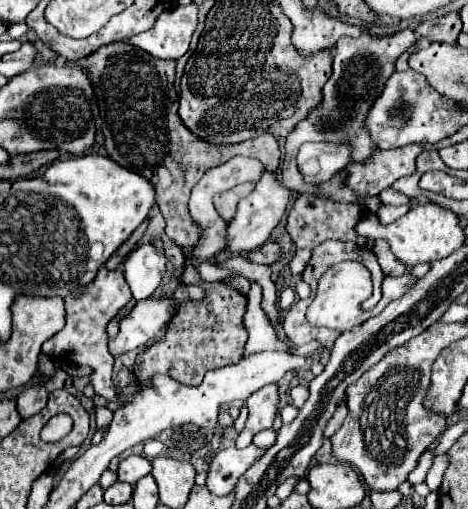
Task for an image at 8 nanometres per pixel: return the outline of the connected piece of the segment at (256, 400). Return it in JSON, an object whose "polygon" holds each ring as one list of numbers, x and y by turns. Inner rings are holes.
{"polygon":[[276,384,262,386,262,390,256,390,246,400,250,416,248,416,244,430,236,438,238,448,246,448,252,442,256,432,272,428,272,422,276,416,276,404,278,404,278,386]]}

